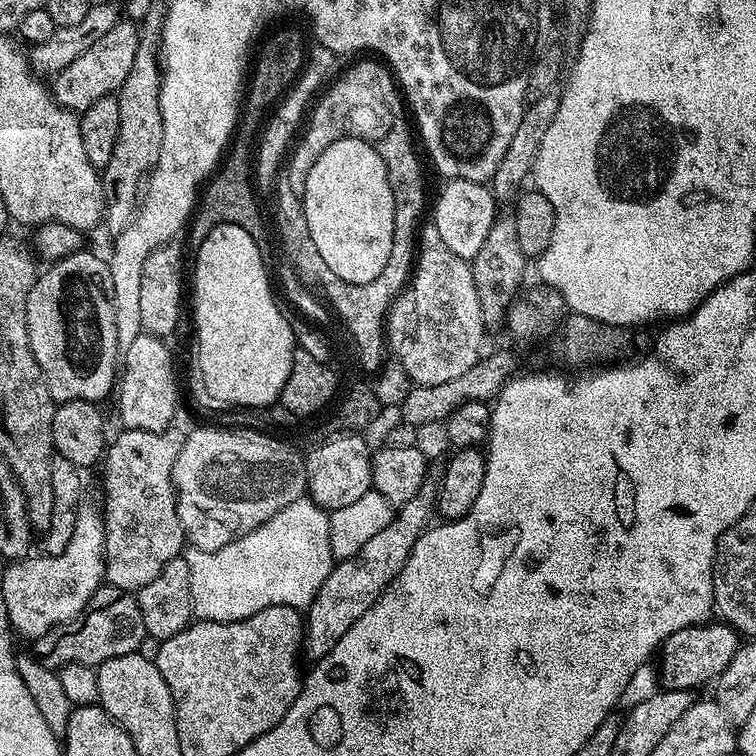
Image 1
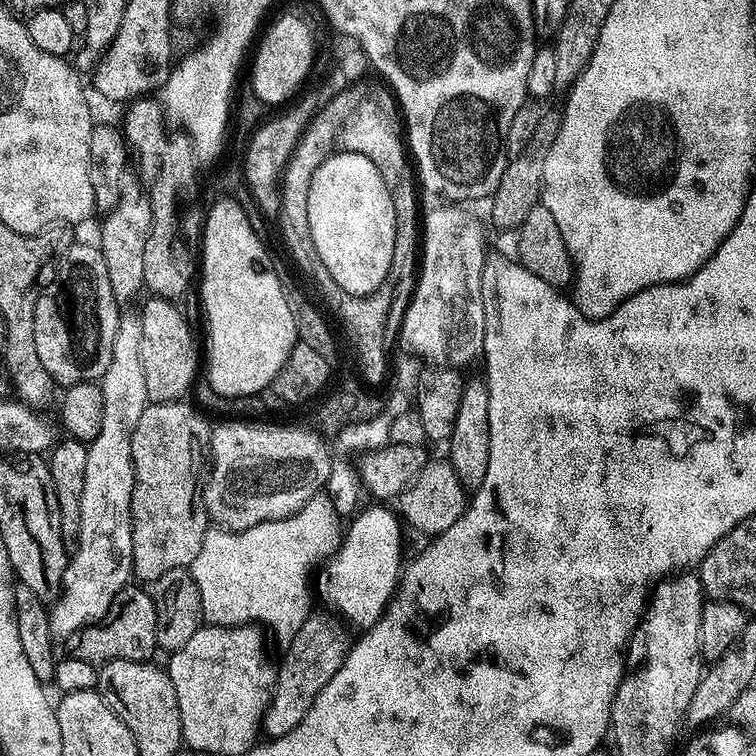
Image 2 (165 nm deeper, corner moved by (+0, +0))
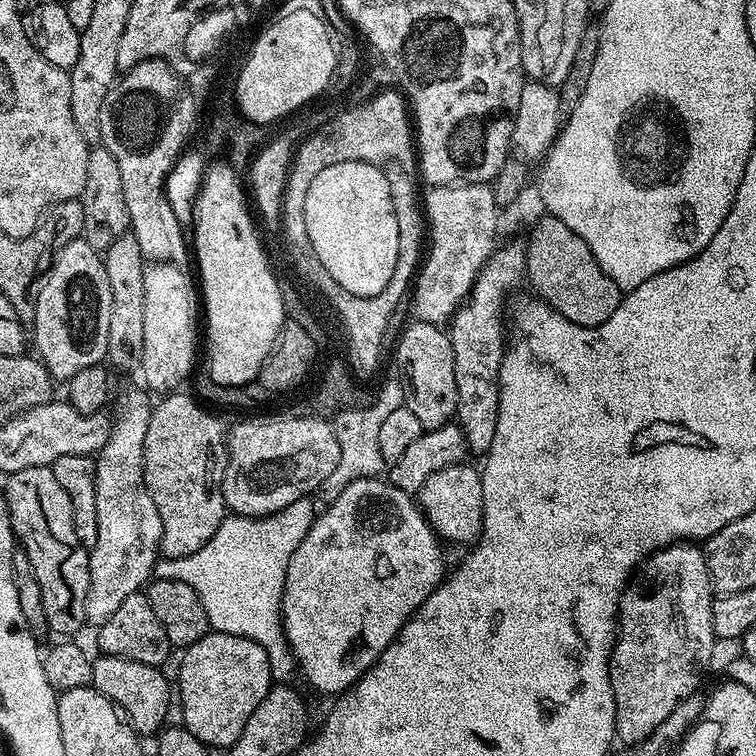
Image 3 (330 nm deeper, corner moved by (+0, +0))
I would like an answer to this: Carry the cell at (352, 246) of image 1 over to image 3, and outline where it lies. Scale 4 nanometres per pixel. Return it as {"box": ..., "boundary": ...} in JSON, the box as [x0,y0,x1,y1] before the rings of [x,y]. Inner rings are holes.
{"box":[305,160,398,296],"boundary":[[[343,160],[322,170],[306,193],[305,224],[318,262],[343,289],[358,296],[373,296],[390,282],[394,262],[398,262],[398,218],[394,214],[390,182],[386,182],[382,169],[361,160]]]}

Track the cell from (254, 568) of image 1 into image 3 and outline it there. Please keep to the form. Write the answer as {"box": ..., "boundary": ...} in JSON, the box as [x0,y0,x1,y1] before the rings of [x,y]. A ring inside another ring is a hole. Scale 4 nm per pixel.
{"box":[154,499,318,682],"boundary":[[[311,499],[296,500],[283,511],[271,517],[253,518],[250,516],[225,515],[223,522],[218,526],[214,538],[202,546],[202,550],[194,550],[194,554],[183,556],[177,560],[160,558],[156,561],[154,576],[157,580],[181,580],[186,582],[202,598],[202,606],[206,610],[208,627],[213,632],[234,634],[242,638],[250,638],[258,642],[266,650],[272,667],[272,679],[276,682],[288,682],[293,678],[294,657],[288,647],[288,639],[284,636],[284,617],[280,615],[280,603],[284,597],[284,583],[286,570],[290,566],[290,558],[294,550],[306,538],[316,521],[318,508],[312,505]]]}

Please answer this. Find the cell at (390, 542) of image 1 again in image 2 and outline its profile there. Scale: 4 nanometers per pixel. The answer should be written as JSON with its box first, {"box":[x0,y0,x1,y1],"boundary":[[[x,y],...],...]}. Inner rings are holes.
{"box":[262,614,350,737],"boundary":[[[309,614],[306,622],[302,622],[302,630],[294,634],[294,638],[283,649],[284,657],[278,660],[272,702],[264,711],[262,732],[265,737],[281,736],[294,730],[294,726],[306,718],[306,710],[314,706],[314,698],[318,698],[322,686],[326,686],[326,682],[338,674],[342,662],[348,656],[350,639],[343,628],[345,625],[335,615],[316,615]]]}

